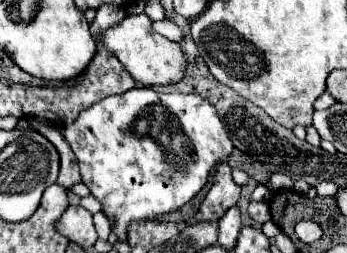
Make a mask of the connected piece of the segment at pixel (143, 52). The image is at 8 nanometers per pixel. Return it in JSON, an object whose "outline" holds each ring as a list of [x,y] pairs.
{"outline":[[[126,16],[120,24],[110,26],[98,36],[98,42],[108,48],[112,56],[116,56],[130,76],[142,84],[172,84],[176,82],[186,70],[186,56],[176,42],[170,42],[164,36],[130,36],[130,16]]]}

